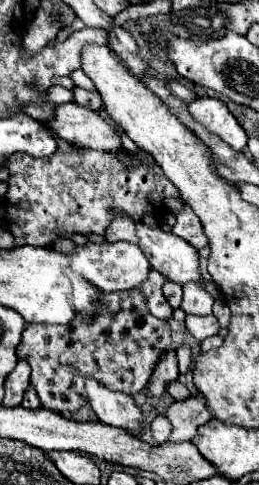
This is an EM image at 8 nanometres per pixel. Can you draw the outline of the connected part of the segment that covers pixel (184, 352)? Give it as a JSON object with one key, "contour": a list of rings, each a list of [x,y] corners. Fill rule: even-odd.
{"contour":[[[181,346],[177,350],[177,360],[179,360],[179,374],[185,374],[189,370],[189,364],[191,364],[191,350],[189,350],[189,346]]]}

